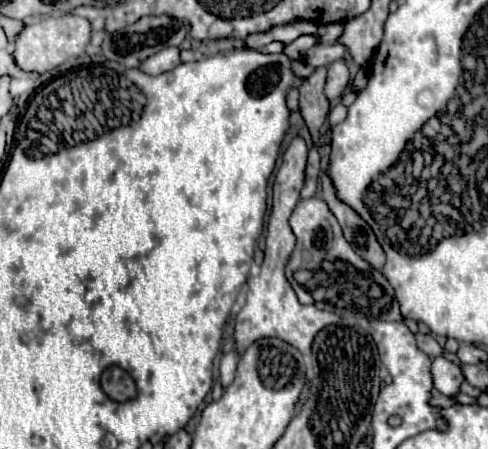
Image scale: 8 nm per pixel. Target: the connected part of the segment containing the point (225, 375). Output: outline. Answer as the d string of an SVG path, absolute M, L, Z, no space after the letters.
M234 351L222 355L222 363L220 363L220 383L226 389L230 385L230 381L234 379L236 373L236 365L238 365L238 355Z

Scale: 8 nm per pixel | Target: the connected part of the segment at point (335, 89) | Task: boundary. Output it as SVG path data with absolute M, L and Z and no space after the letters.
M338 59L328 65L328 81L326 81L326 97L336 101L350 83L350 71L344 59Z

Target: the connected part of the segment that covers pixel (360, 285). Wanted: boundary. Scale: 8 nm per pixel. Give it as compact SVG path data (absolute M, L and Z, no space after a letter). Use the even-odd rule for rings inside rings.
M322 197L302 199L290 217L290 227L298 241L286 267L286 277L302 303L314 303L314 295L320 297L320 301L326 301L326 307L360 311L370 321L402 321L416 333L416 323L402 317L392 285L386 281L382 271L374 269L368 261L362 261L362 257L354 253L352 245L344 239L334 213L330 213ZM300 269L308 269L312 273L310 281L304 287L298 281L294 281L294 273Z

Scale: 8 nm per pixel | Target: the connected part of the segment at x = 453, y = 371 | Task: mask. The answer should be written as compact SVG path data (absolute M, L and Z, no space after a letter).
M434 357L432 365L430 365L430 373L432 373L434 387L440 393L444 393L446 397L454 397L458 393L460 383L464 381L460 367L456 363L448 361L446 357Z

